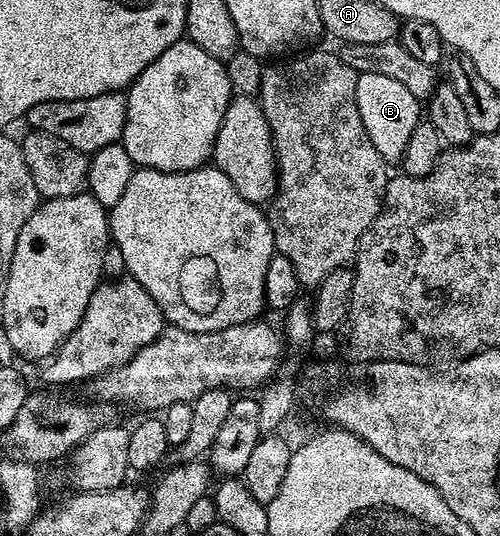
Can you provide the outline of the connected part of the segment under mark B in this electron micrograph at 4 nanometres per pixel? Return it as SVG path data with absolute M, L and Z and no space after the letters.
M359 74L356 97L358 98L358 114L362 114L362 126L366 126L366 134L370 134L370 142L374 142L374 150L378 150L378 154L386 162L399 162L404 156L406 142L410 142L410 134L414 134L414 130L422 123L421 101L416 100L414 94L410 94L410 90L406 90L406 86L402 86L402 82L397 82L394 78L386 78L386 74Z

